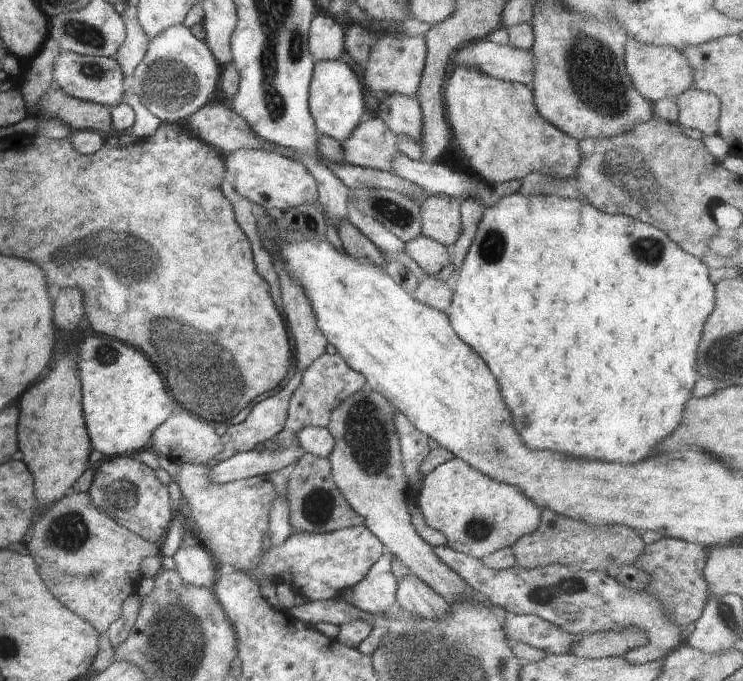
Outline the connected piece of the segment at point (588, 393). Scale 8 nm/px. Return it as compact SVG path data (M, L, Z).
M516 192L508 196L499 197L498 201L492 206L486 207L486 210L483 212L483 217L479 220L474 240L466 253L462 266L459 268L459 272L455 274L455 287L452 289L453 297L450 303L450 310L448 310L448 318L450 318L450 324L454 332L457 332L462 342L470 345L470 348L472 348L478 356L482 356L482 358L486 360L488 368L492 370L492 374L498 378L500 390L502 390L502 396L504 396L504 402L506 402L508 410L512 412L512 416L514 416L514 426L516 426L516 430L520 432L520 436L524 438L524 444L526 444L526 446L536 448L536 450L560 450L560 452L564 452L564 454L578 456L578 458L596 458L596 460L608 460L608 462L636 464L636 462L640 462L640 460L648 459L650 452L653 453L653 448L662 442L662 438L665 438L665 436L668 436L671 432L676 430L685 404L693 391L694 382L697 381L694 364L696 364L699 340L701 339L706 319L715 305L715 284L710 280L709 271L710 268L699 258L684 252L682 247L679 247L678 244L674 244L674 241L670 240L669 236L666 236L664 230L636 220L634 217L611 215L610 213L602 212L586 199L569 199L549 194L524 196Z

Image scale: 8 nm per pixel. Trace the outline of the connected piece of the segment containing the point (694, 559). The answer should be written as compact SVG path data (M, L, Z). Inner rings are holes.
M662 536L649 545L645 545L643 551L633 562L635 567L651 576L651 582L644 590L659 600L665 609L665 614L670 616L673 623L680 628L690 622L696 622L700 618L710 596L703 575L707 559L706 549L698 543Z

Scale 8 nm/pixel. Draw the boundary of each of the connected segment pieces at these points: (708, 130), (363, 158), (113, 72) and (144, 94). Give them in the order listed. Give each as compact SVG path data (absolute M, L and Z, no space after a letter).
M686 89L676 98L679 106L677 122L684 128L696 128L705 135L718 132L721 116L721 100L714 93L695 89Z
M378 117L360 121L349 138L341 142L341 147L346 163L381 171L391 170L393 160L403 153L398 148L396 135Z
M59 50L52 65L51 75L55 87L60 88L68 96L109 108L122 102L122 94L128 90L123 86L121 66L112 57L84 56Z
M174 25L149 41L142 62L131 76L129 90L138 94L142 104L158 120L166 122L166 126L182 126L189 116L194 116L210 98L214 98L220 71L218 61L205 41L198 40L188 27Z

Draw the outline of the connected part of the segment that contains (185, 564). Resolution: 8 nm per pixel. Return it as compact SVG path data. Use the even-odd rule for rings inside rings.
M202 544L194 547L179 548L172 556L178 574L185 584L213 590L221 571L214 558Z

